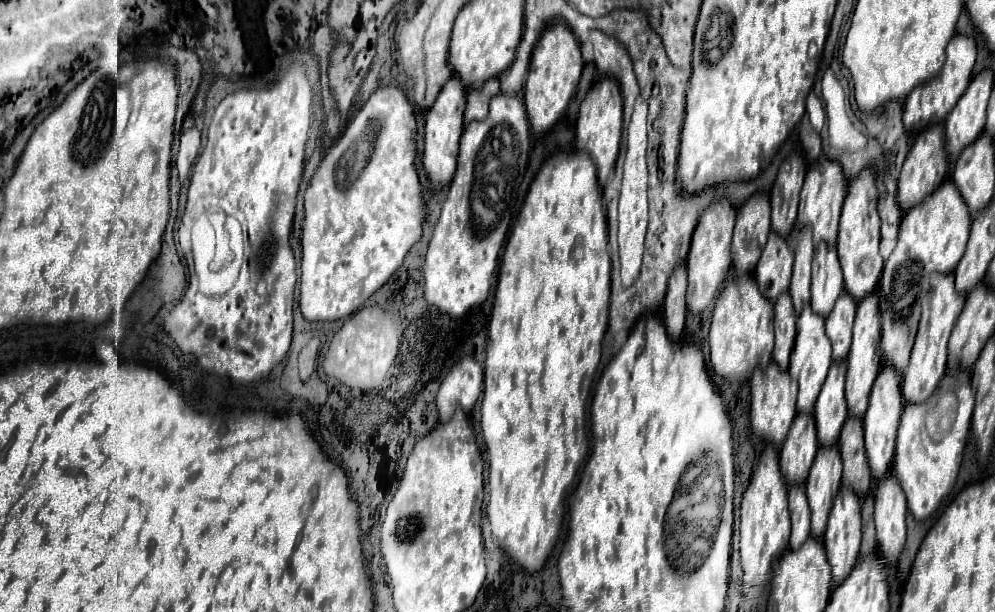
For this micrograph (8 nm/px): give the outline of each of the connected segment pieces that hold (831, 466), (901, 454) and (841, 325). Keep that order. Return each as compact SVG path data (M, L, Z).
M836 446L820 448L814 458L810 476L806 480L806 496L812 512L812 536L822 538L826 530L826 520L830 514L830 504L838 494L842 478L842 460Z
M962 372L946 374L938 392L928 402L906 404L896 438L894 474L906 492L908 508L916 520L926 520L950 494L964 456L972 408L974 388L970 384L970 374Z
M846 292L840 294L834 310L826 318L826 334L832 342L832 360L846 360L852 342L852 324L856 316L856 300Z

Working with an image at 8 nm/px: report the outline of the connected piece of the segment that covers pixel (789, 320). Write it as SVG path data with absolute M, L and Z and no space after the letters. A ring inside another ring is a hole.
M782 294L774 304L776 316L774 316L774 332L776 332L776 346L772 360L782 366L782 370L788 370L790 352L794 348L794 336L796 336L796 314L794 306L788 294Z

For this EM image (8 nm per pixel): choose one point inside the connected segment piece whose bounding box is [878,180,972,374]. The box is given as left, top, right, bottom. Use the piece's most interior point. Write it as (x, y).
(932, 239)

